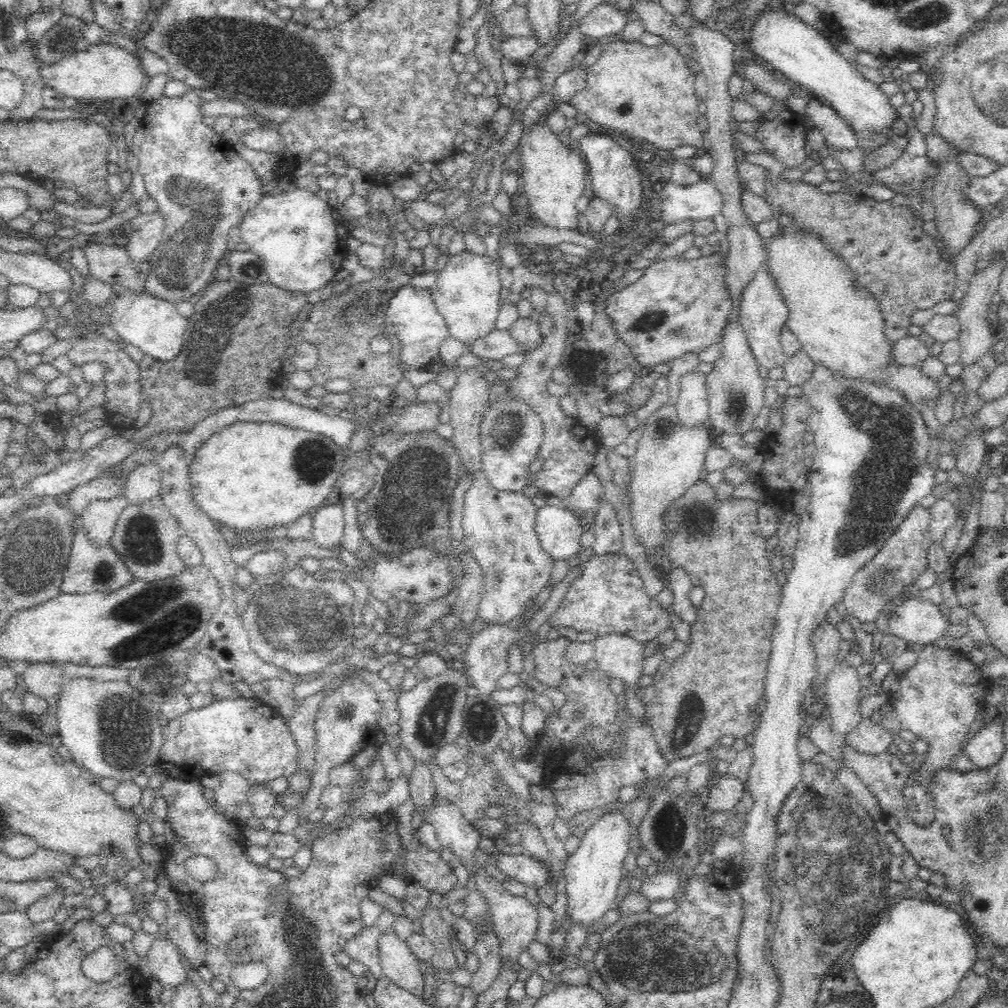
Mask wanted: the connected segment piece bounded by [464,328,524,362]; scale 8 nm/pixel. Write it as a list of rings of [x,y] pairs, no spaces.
[[[492,330],[488,332],[484,338],[474,338],[470,342],[464,342],[464,346],[468,348],[470,354],[478,356],[478,358],[488,358],[488,360],[504,360],[508,356],[514,354],[524,354],[516,342],[512,340],[510,330]]]

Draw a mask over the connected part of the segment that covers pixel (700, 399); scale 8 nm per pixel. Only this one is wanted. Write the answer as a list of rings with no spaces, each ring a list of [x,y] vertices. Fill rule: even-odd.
[[[694,370],[682,376],[680,396],[676,398],[676,416],[680,428],[700,428],[708,426],[710,402],[704,386],[704,374]]]

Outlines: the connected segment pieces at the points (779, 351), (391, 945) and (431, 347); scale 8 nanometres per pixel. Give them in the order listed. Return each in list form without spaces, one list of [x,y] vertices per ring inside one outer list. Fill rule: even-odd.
[[[764,268],[756,274],[756,278],[744,290],[738,318],[740,318],[740,324],[744,326],[744,332],[746,332],[750,348],[752,348],[752,354],[758,360],[760,366],[766,366],[768,370],[772,370],[772,368],[788,364],[790,358],[786,358],[786,354],[784,354],[782,336],[780,336],[780,332],[782,332],[782,328],[786,326],[786,320],[788,320],[788,308],[786,308],[780,292],[778,292],[774,280],[770,278],[770,274]]]
[[[392,930],[380,938],[380,964],[384,976],[400,990],[422,998],[424,974],[420,972],[420,960],[412,954],[406,940],[396,938]]]
[[[402,286],[394,292],[394,296],[388,300],[384,310],[384,330],[388,336],[396,336],[402,344],[400,348],[400,362],[406,362],[410,370],[420,370],[428,362],[440,356],[440,346],[448,334],[446,320],[440,316],[430,290],[420,290],[412,286]]]

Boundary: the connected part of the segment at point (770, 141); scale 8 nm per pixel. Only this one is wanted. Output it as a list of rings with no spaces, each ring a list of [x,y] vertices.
[[[776,102],[760,120],[758,140],[764,142],[762,152],[774,154],[784,162],[786,168],[800,166],[808,156],[804,152],[808,128],[804,126],[802,114],[792,112],[782,102]]]

